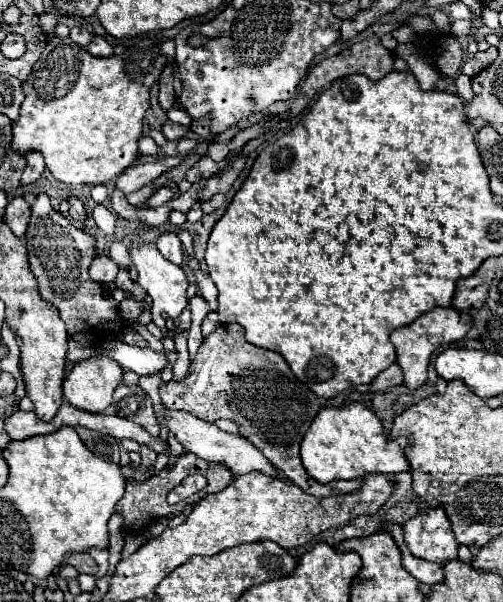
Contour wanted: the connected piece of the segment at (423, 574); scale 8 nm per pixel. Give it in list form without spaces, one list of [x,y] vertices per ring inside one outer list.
[[[412,554],[402,556],[402,562],[404,562],[404,568],[406,568],[414,578],[418,578],[422,584],[430,584],[430,586],[432,586],[432,584],[444,580],[442,566],[436,564],[436,562],[418,560],[418,558],[414,558]]]

